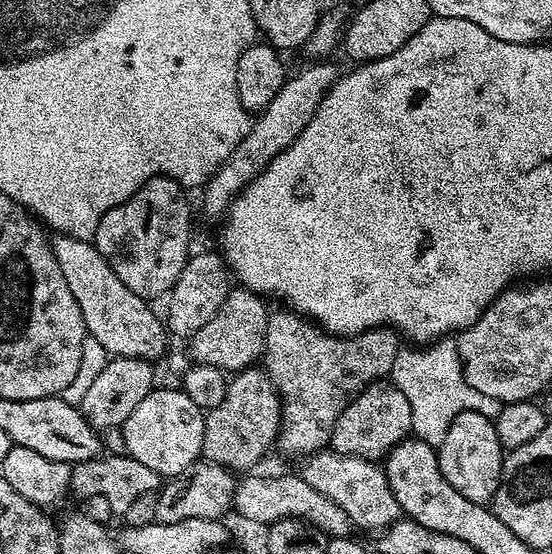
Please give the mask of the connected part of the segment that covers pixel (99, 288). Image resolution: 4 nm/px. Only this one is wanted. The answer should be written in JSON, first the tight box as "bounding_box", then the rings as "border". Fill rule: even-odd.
{"bounding_box":[52,235,168,362],"border":[[[58,235],[53,238],[52,244],[56,263],[60,263],[60,271],[80,307],[80,315],[84,315],[89,337],[96,339],[96,343],[100,343],[100,347],[104,347],[111,358],[135,357],[157,362],[157,357],[166,349],[168,330],[163,318],[150,310],[151,302],[136,295],[136,291],[128,291],[104,255],[100,255],[91,242]]]}

